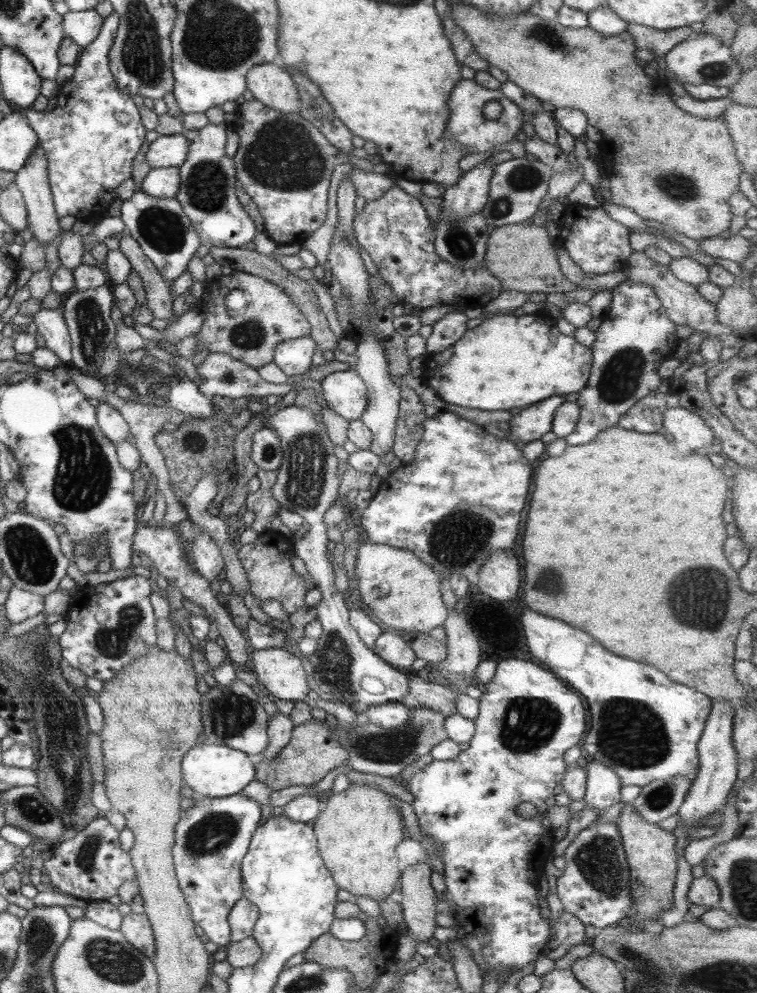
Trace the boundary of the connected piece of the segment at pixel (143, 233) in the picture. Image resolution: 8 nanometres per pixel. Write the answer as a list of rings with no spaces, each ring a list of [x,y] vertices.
[[[141,190],[134,192],[127,200],[122,201],[119,217],[124,222],[126,232],[135,239],[142,253],[167,285],[171,285],[186,271],[188,262],[201,244],[197,231],[185,217],[181,205],[175,198],[157,199],[141,193]]]

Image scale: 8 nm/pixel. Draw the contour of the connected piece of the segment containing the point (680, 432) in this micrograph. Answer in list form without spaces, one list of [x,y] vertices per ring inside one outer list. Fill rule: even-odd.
[[[669,407],[663,412],[662,430],[667,430],[677,442],[689,444],[703,452],[713,444],[714,434],[703,420],[684,408]]]

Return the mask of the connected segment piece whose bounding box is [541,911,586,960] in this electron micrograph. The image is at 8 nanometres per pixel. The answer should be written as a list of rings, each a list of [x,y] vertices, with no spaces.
[[[563,911],[550,926],[549,940],[542,948],[541,954],[552,960],[560,958],[570,946],[584,943],[584,924],[572,914]]]

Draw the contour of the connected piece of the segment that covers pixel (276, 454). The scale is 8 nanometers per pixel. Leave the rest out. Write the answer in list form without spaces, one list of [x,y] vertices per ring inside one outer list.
[[[263,426],[253,433],[251,440],[249,460],[259,470],[275,472],[282,461],[282,450],[274,431]]]

